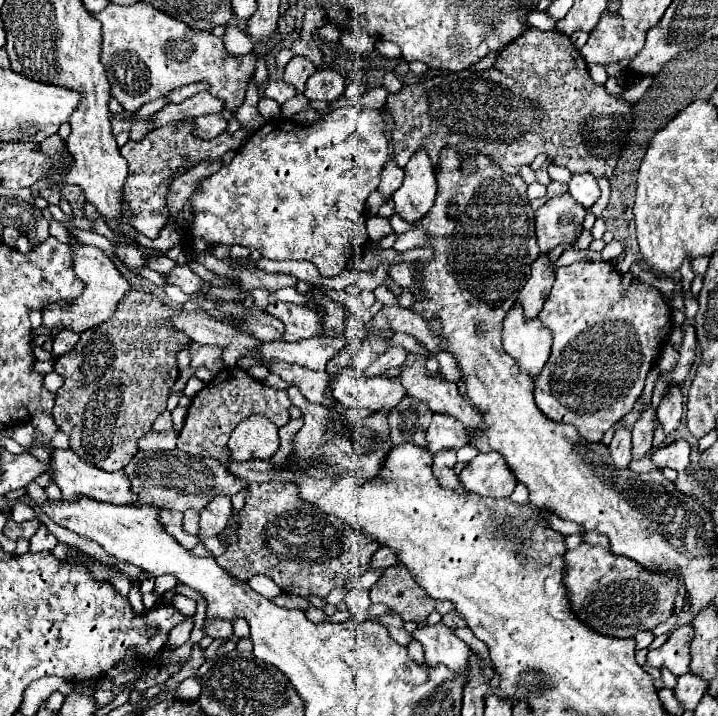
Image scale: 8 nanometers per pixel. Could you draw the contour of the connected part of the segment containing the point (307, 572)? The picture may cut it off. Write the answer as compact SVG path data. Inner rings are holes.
M293 482L251 484L245 508L239 512L239 542L229 544L227 536L229 532L219 534L227 546L227 552L217 558L221 568L237 580L269 574L283 592L301 598L309 594L325 598L333 588L363 576L371 568L373 552L379 550L379 544L363 536L357 528L351 528L351 524L343 524L343 520L301 500L299 488Z

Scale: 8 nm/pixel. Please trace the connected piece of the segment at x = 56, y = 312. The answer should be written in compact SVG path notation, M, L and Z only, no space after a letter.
M71 234L71 250L73 250L73 260L75 260L75 272L81 280L85 280L85 292L79 300L69 300L69 302L61 300L61 304L49 304L43 310L43 324L49 328L55 328L57 324L65 324L65 328L81 334L109 320L115 314L121 300L131 292L131 286L103 250L81 244L73 234Z

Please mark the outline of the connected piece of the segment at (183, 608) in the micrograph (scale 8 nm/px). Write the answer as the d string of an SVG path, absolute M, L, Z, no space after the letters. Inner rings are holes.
M183 595L181 597L174 597L172 604L184 615L194 615L197 609L197 603Z

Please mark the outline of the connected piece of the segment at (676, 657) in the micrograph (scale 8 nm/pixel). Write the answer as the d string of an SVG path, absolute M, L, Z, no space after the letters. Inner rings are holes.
M681 626L671 632L669 640L657 648L649 650L647 664L655 668L667 668L675 676L689 672L689 644L693 640L693 626Z

